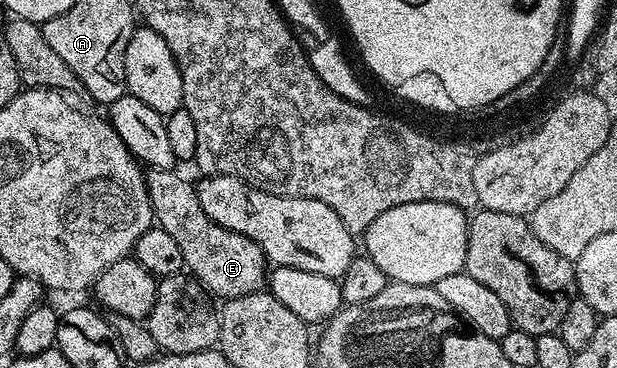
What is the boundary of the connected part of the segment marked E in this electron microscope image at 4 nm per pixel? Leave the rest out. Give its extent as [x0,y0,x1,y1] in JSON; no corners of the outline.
[145,169,267,300]

